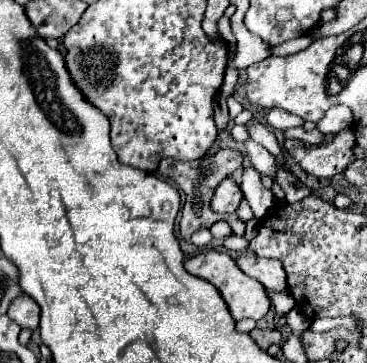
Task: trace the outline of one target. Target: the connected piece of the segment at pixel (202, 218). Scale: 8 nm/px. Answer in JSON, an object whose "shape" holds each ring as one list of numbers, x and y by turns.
{"shape":[[219,149,213,155,205,155,201,159,195,161,177,161,177,159,163,159,159,163,157,173,169,181,173,181,175,185,179,185,179,189,185,193,185,205,183,205,183,215,181,215,181,237,185,241,191,239,191,235,201,229,201,227,211,227,215,221,227,221,233,229,235,235,245,235,245,223,235,215,235,213,215,213,211,209,211,197,213,191,217,189,217,185,231,175,237,167,241,167,243,163,243,155,239,151,233,149]]}

